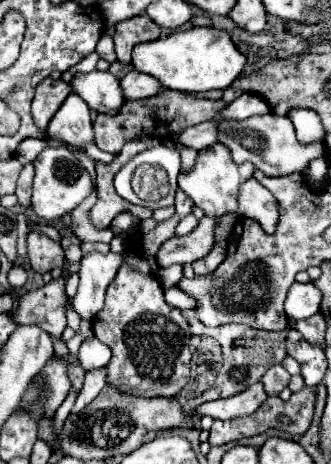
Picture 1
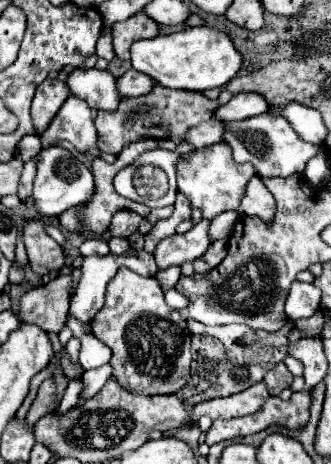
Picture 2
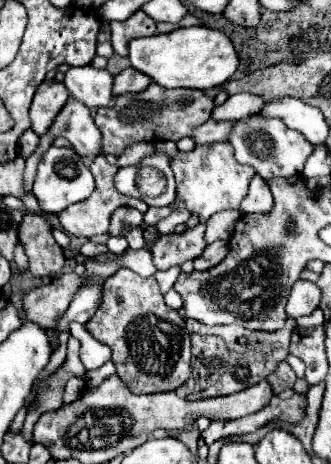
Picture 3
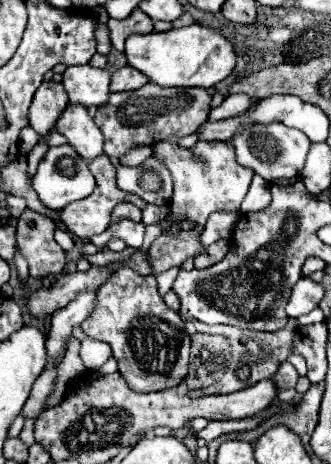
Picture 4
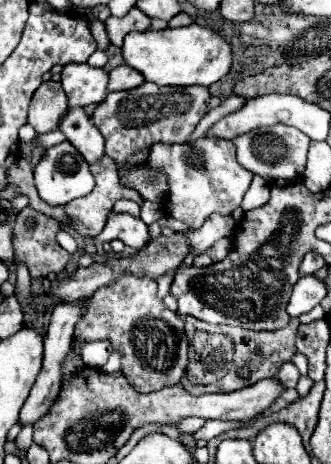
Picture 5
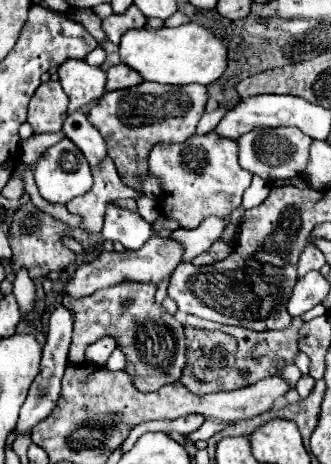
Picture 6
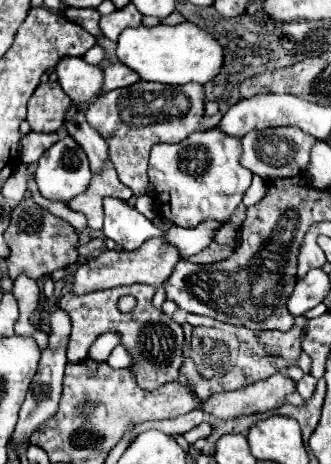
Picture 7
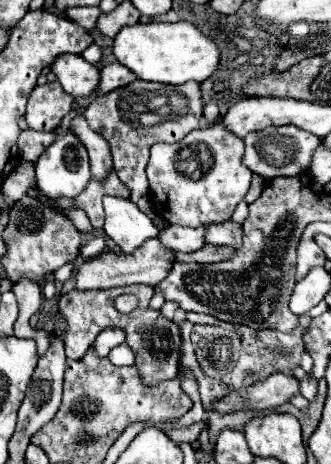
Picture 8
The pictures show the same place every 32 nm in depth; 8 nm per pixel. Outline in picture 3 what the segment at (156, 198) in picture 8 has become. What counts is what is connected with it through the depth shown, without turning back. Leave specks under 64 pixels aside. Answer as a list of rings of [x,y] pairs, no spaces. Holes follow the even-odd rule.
[[[156,142],[156,150],[168,154],[170,168],[176,178],[176,198],[190,210],[190,214],[198,214],[200,222],[206,222],[216,212],[240,208],[240,202],[248,192],[248,184],[254,176],[254,170],[236,162],[232,144],[200,144],[190,152],[182,152],[172,142]]]

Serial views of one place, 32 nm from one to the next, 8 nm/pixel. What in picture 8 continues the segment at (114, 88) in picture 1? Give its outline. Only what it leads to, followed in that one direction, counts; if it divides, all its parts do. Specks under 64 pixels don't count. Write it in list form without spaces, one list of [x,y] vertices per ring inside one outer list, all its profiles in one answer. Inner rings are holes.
[[[72,54],[58,56],[54,64],[50,64],[50,70],[56,74],[62,88],[74,98],[88,96],[98,88],[100,72],[82,56],[72,56]]]

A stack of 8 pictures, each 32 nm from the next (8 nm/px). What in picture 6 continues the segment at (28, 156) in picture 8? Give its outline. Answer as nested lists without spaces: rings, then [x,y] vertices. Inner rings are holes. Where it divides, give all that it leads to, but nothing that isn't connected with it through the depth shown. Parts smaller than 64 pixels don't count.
[[[56,132],[56,134],[32,134],[27,140],[20,142],[21,161],[28,164],[28,166],[34,164],[44,154],[44,150],[54,146],[62,138],[64,138],[62,132]]]

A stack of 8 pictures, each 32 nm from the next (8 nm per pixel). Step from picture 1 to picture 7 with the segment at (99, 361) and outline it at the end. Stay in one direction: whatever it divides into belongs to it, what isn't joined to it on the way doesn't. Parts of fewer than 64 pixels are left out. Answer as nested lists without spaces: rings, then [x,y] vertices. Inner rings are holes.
[[[104,332],[102,336],[98,336],[98,340],[90,346],[88,356],[92,356],[94,360],[106,360],[112,352],[112,348],[116,348],[120,344],[120,336],[112,334],[112,332]]]

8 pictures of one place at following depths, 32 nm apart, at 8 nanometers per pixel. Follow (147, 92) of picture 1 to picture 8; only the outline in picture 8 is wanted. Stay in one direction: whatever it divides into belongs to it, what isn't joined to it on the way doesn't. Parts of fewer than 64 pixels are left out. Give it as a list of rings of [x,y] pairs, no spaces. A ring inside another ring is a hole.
[[[112,62],[112,64],[104,66],[104,68],[100,68],[100,90],[98,92],[106,94],[106,92],[112,92],[114,88],[130,84],[134,80],[136,80],[134,72],[130,72],[128,68],[124,68],[118,62]]]

